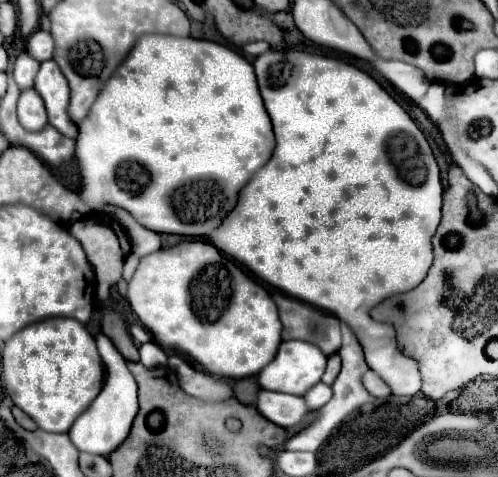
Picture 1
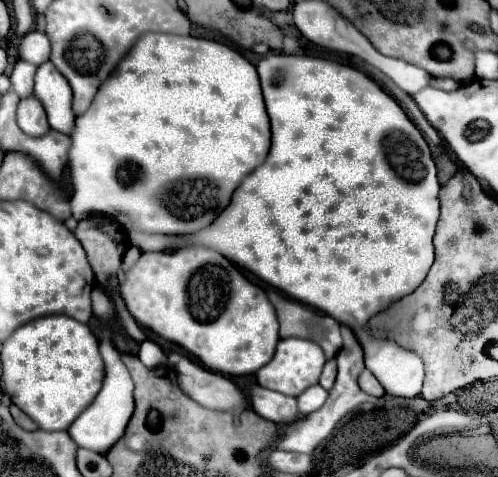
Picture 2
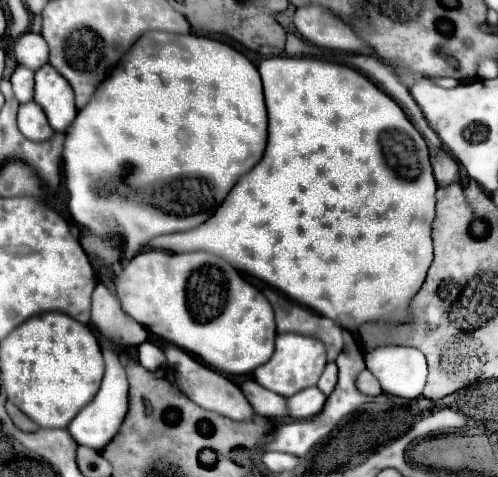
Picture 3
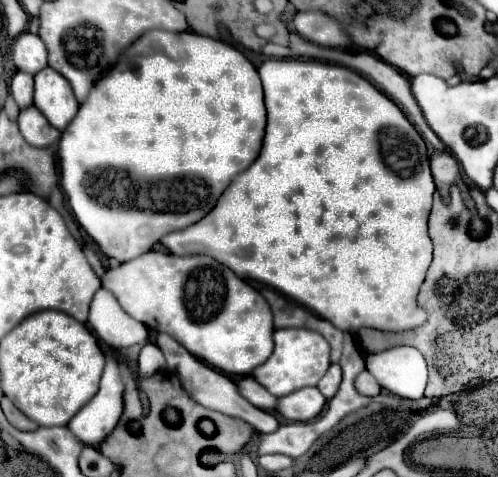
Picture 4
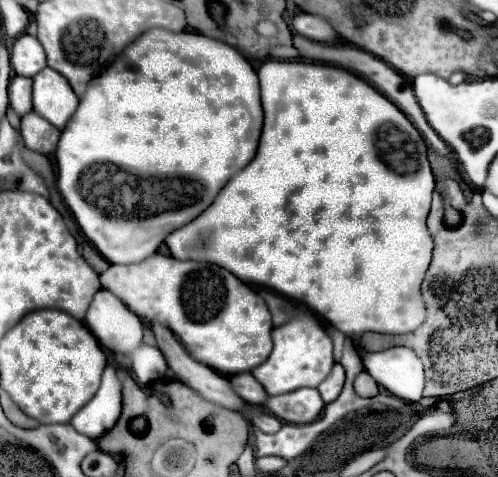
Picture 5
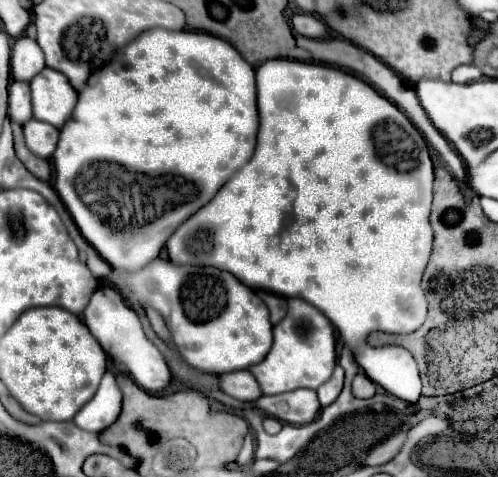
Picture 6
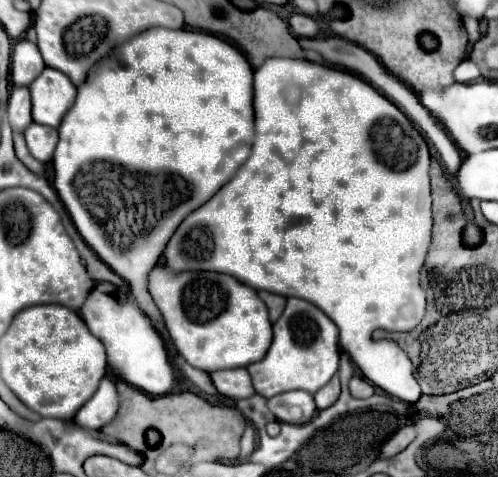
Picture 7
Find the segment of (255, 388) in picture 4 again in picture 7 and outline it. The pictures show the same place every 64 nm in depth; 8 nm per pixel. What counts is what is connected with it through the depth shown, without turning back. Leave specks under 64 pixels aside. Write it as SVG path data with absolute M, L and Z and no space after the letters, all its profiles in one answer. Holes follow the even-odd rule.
M236 368L236 370L220 370L210 374L214 386L218 388L220 394L232 398L232 400L242 400L250 398L256 394L252 378L246 368Z

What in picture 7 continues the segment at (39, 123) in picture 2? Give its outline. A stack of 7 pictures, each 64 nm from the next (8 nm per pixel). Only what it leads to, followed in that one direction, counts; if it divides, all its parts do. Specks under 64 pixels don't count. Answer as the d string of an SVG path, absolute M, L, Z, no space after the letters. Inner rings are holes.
M32 122L26 132L26 142L28 142L28 150L30 154L40 160L40 162L50 162L54 148L58 144L58 130L56 128L48 128L44 124L36 124Z

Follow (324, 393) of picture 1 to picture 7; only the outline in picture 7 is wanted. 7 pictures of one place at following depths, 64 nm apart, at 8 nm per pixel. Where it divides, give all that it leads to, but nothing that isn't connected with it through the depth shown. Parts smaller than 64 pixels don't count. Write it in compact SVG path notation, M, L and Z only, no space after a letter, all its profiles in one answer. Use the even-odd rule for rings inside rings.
M304 390L284 392L280 396L268 398L266 404L270 412L276 416L276 420L288 424L306 424L316 414L314 396Z

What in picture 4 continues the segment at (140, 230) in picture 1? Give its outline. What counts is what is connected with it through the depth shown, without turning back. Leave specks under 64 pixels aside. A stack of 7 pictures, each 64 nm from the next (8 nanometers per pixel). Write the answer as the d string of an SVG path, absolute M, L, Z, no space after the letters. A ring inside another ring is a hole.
M270 58L262 62L258 72L262 78L264 100L266 100L266 110L268 110L268 126L266 126L264 146L262 146L258 160L246 172L238 174L232 180L232 184L220 196L216 208L208 212L204 220L196 222L192 228L176 230L176 232L170 232L168 236L162 236L160 244L176 256L210 254L222 264L228 264L228 268L232 268L240 278L260 280L272 288L278 288L280 292L296 300L298 304L306 306L308 310L316 310L320 318L330 320L336 328L346 330L346 332L356 332L362 326L398 332L398 330L408 330L408 328L416 328L424 324L426 314L416 304L416 296L424 282L426 270L432 262L432 240L428 236L428 216L432 208L432 194L436 190L432 174L430 174L424 140L414 130L414 126L408 122L408 118L402 114L402 110L396 104L392 104L392 100L388 100L388 96L380 94L368 80L364 80L360 74L344 66L318 62L318 60Z

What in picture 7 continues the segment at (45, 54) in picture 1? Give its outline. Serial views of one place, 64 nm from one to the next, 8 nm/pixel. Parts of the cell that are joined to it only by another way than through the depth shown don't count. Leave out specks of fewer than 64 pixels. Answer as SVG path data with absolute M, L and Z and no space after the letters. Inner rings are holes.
M18 40L12 50L10 78L14 86L28 86L46 68L40 50L30 40Z

